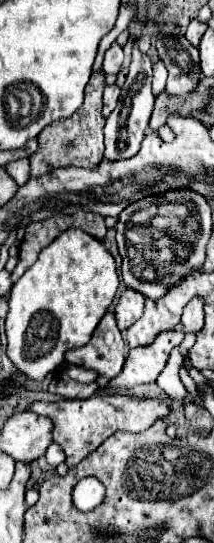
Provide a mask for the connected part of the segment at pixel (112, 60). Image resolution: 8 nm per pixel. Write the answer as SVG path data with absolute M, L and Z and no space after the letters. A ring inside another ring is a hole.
M113 42L111 48L103 56L103 72L105 74L117 74L121 70L121 62L123 62L123 50L117 42Z

